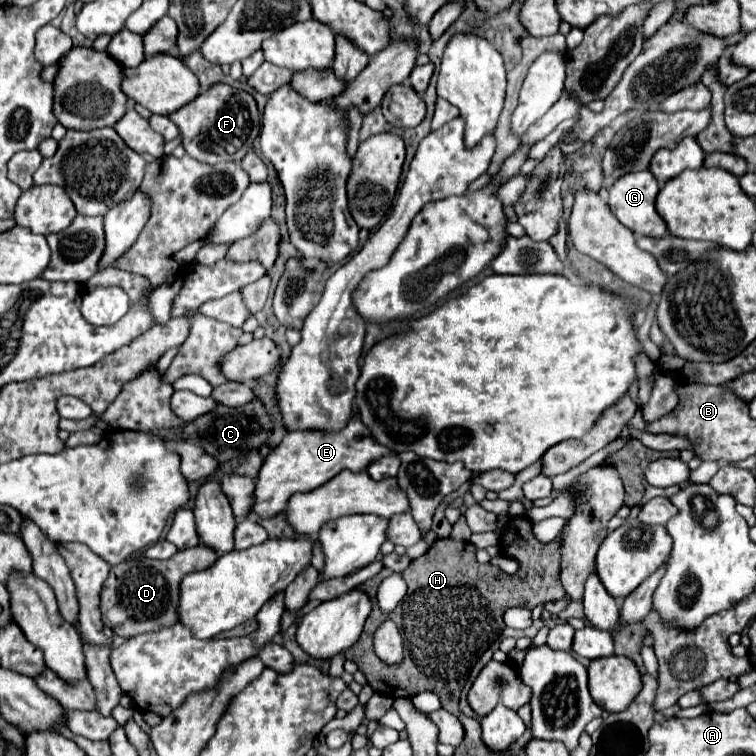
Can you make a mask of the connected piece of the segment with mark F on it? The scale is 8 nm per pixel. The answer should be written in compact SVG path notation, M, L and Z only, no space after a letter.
M227 83L211 85L207 91L199 93L191 103L177 109L169 117L179 127L185 151L197 161L209 165L217 165L221 161L241 161L261 131L257 103L251 93Z

